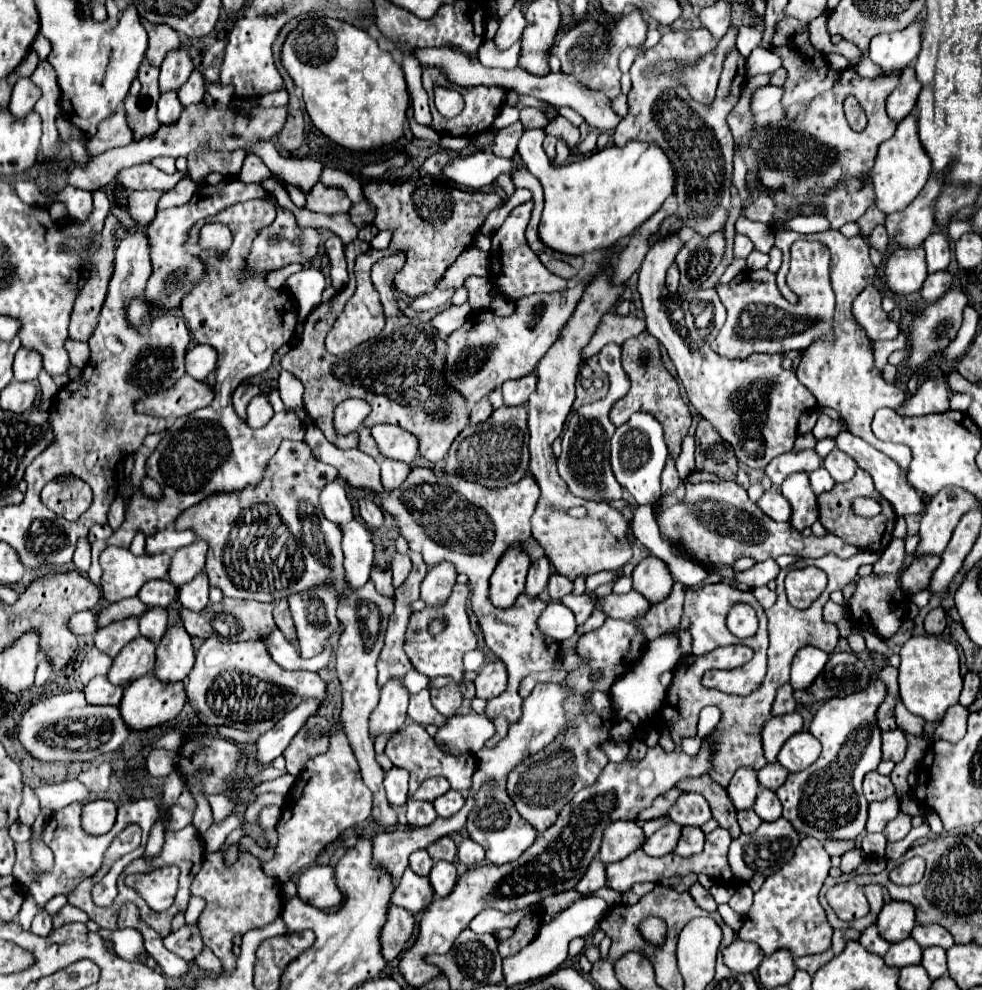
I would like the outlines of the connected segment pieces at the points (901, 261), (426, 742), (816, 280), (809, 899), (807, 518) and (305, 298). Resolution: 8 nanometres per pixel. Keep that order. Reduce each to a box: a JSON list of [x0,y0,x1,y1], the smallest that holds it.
[[884,247,928,295],[384,723,476,801],[712,241,834,359],[738,837,834,957],[782,473,818,531],[284,267,326,319]]

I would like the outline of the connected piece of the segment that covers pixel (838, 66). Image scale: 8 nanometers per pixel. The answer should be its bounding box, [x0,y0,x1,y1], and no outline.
[824,53,849,72]

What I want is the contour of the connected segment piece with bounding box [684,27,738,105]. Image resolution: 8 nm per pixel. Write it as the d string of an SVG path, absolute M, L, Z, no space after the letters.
M730 27L728 33L716 45L716 49L712 49L712 53L708 53L704 59L700 59L692 69L686 69L684 83L686 83L692 99L696 99L698 103L708 105L714 101L714 85L720 77L724 57L736 47L736 35L738 35L738 29Z

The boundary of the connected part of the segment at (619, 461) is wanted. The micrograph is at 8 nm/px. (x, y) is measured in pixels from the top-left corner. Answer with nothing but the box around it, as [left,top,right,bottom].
[612,413,668,505]

